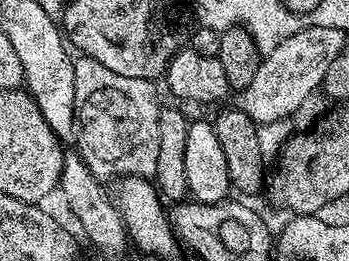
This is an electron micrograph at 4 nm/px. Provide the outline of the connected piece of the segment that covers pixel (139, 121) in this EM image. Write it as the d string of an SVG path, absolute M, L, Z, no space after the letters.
M78 56L73 63L75 71L75 123L77 139L75 151L85 161L86 167L99 179L105 177L143 177L152 179L155 162L159 160L159 117L163 108L157 102L157 85L147 79L127 79L127 75L115 75L103 67L94 57Z

